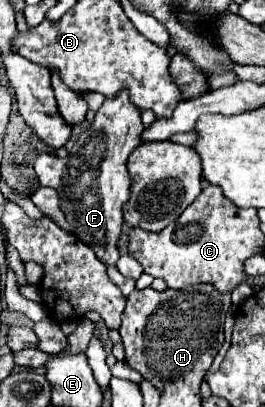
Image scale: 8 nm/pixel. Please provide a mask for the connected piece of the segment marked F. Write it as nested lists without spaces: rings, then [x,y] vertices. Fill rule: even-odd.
[[[128,89],[106,99],[96,113],[92,131],[84,139],[76,139],[70,155],[56,157],[52,153],[38,153],[34,171],[40,185],[48,185],[60,195],[60,209],[66,215],[68,225],[76,237],[84,241],[96,257],[106,265],[116,265],[120,259],[118,239],[122,233],[122,207],[130,197],[132,179],[128,177],[128,157],[142,143],[140,133],[144,129],[140,121],[140,109],[132,105]]]

